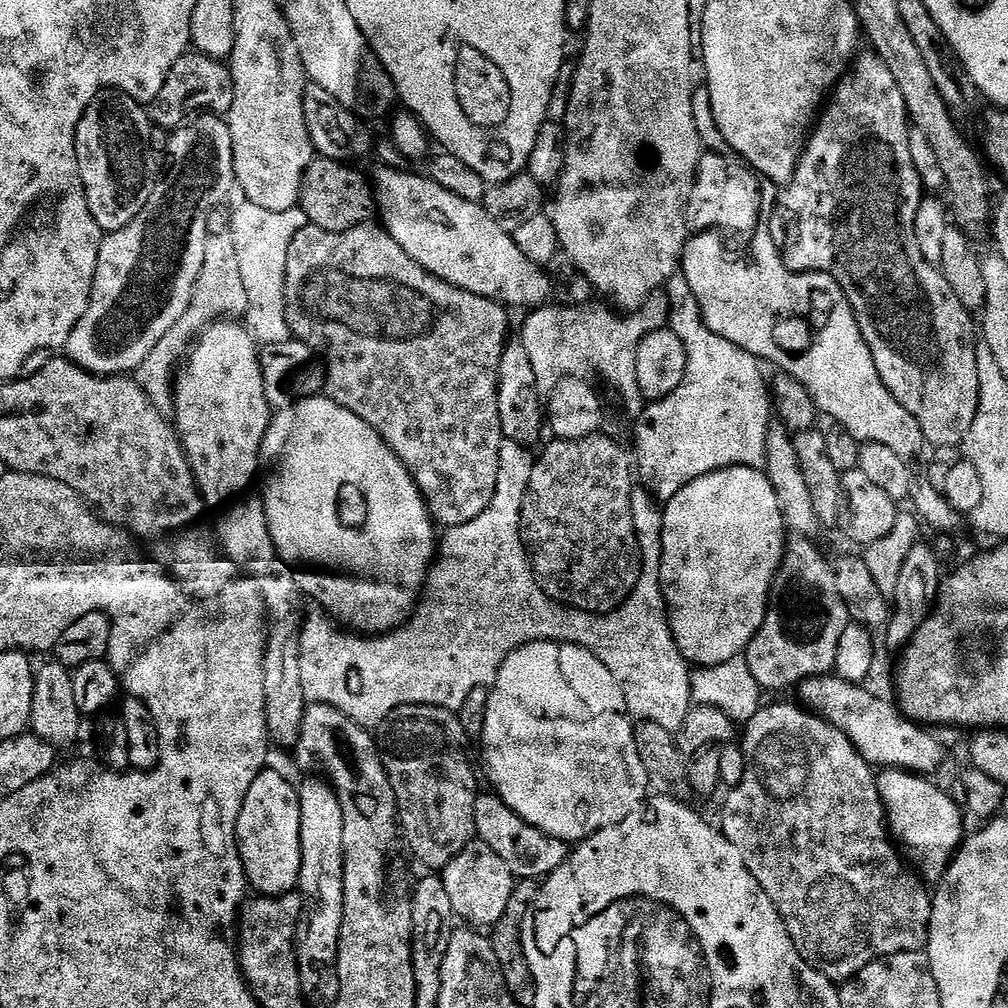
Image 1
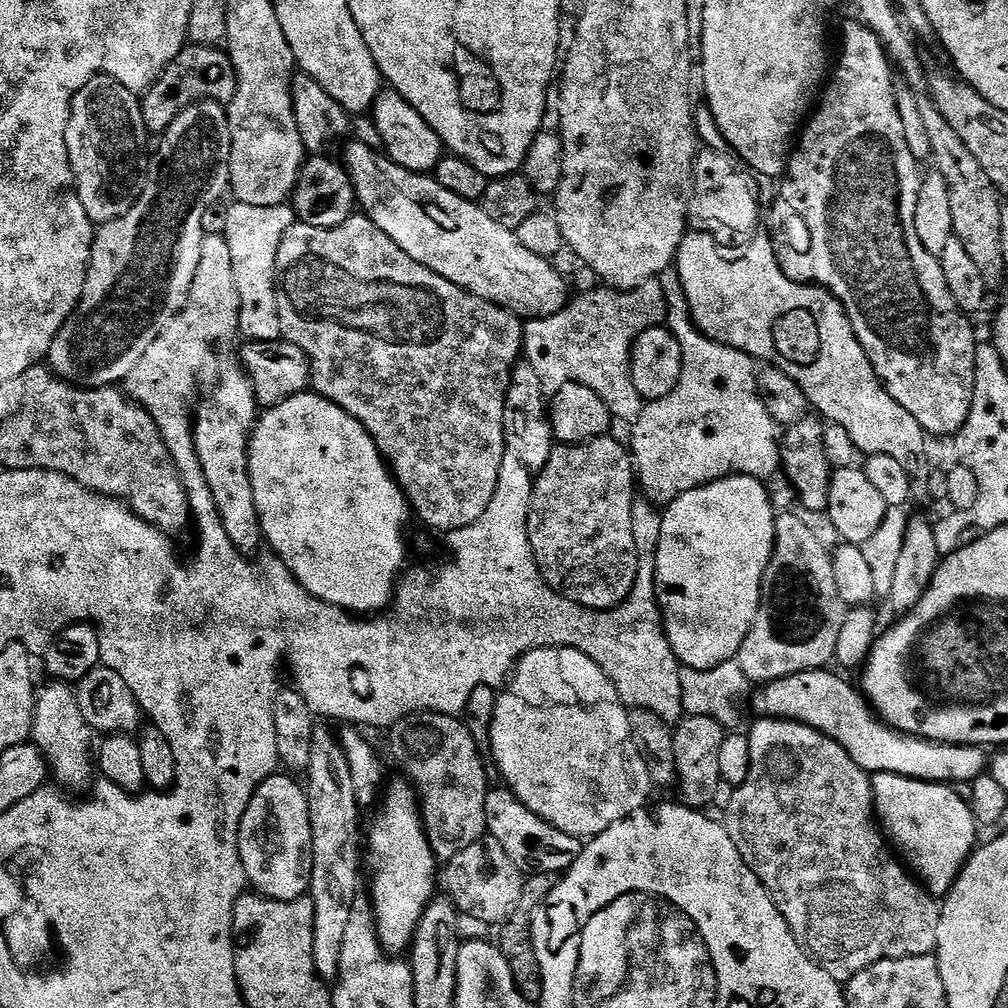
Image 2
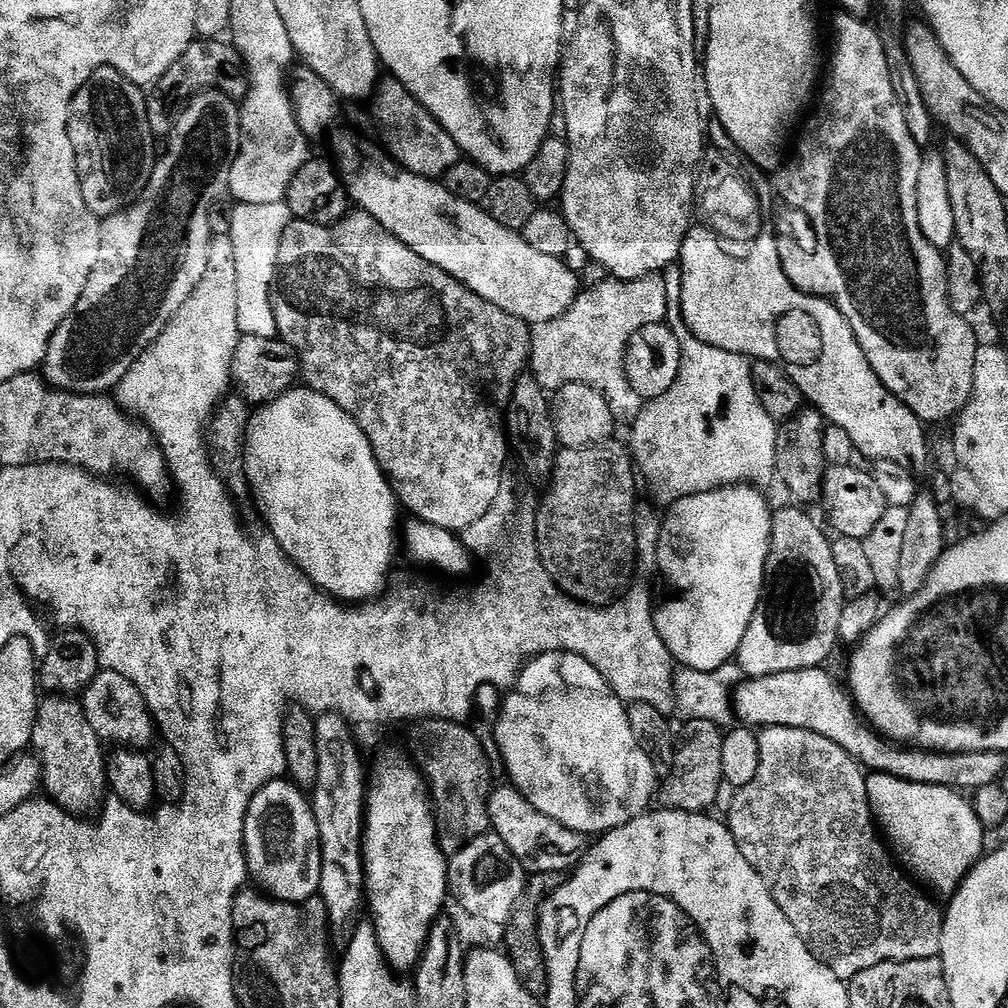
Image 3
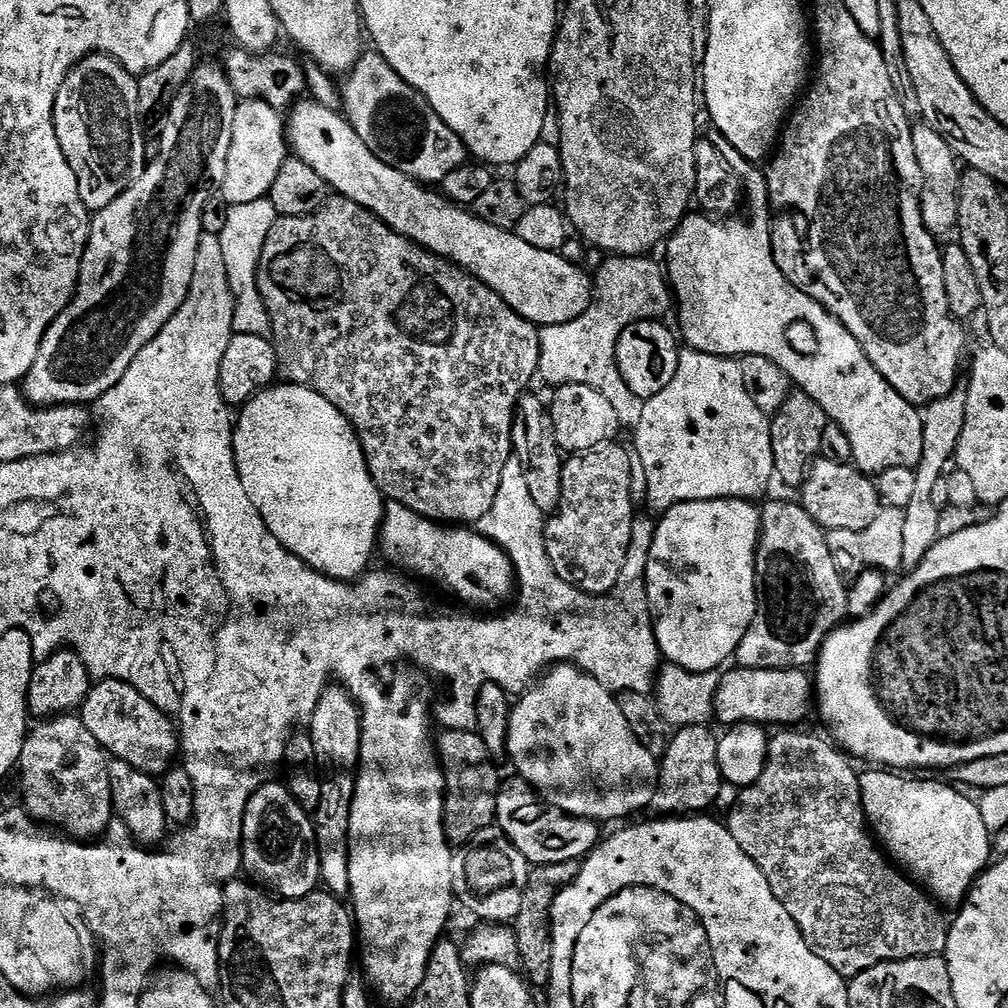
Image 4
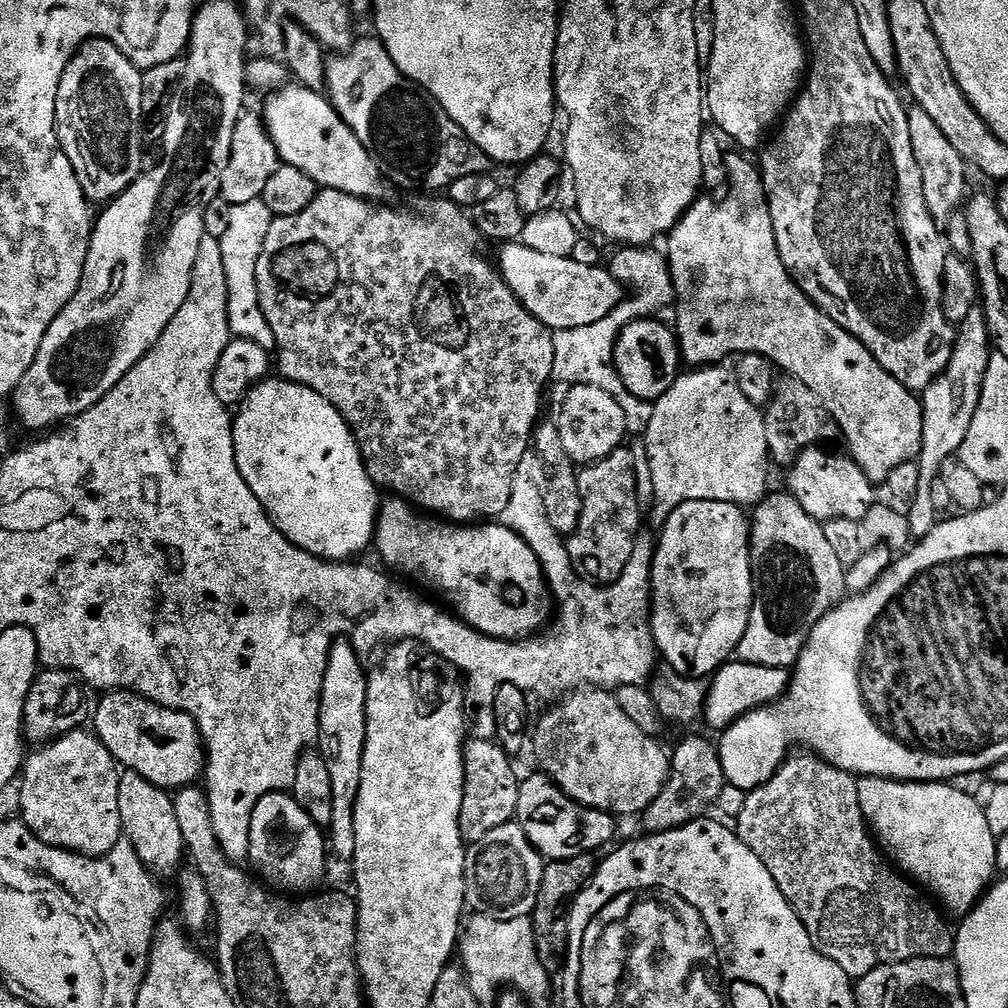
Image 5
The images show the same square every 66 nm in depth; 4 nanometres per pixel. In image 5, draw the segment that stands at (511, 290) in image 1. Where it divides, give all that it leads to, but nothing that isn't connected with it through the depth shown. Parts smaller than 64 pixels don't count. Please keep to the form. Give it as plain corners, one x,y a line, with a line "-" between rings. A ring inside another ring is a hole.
289,82
267,97
262,111
264,127
281,161
306,174
320,188
342,190
373,202
387,201
389,181
374,158
358,142
354,130
336,113
327,95
315,93
297,82
-
508,242
501,248
504,249
500,252
500,260
498,259
500,277
506,281
521,306
549,330
574,330
578,326
598,322
612,313
625,295
624,285
619,284
607,267
582,266
582,262
574,262
571,256
553,258
551,254
538,254
538,250
530,250
530,246
519,242

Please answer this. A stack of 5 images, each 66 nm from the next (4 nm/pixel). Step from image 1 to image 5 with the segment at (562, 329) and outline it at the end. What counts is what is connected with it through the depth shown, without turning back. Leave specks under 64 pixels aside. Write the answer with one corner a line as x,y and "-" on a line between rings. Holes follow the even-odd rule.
620,246
615,250
610,263
612,276
624,285
628,293
612,313
598,322
590,322
588,326
578,326
574,330
556,332
552,338
554,346
554,366
552,376
560,379
564,386
585,384
598,386
598,390
606,390
619,402
628,421
628,431
632,434
643,434
648,429
652,417
652,404
647,400
639,400
622,382
616,369
614,355
616,353
616,337
625,325
633,320
655,317
663,308
671,309
676,299
676,287
668,269
668,258
663,251
655,252
652,246

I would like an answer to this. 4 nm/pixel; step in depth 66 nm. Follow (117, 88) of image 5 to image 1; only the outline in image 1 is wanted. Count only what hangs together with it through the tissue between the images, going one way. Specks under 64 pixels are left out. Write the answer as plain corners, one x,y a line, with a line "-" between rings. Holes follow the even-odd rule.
119,90
101,92
82,114
76,131
80,187
101,233
122,230
146,206
152,193
147,160
152,132
154,125
145,105

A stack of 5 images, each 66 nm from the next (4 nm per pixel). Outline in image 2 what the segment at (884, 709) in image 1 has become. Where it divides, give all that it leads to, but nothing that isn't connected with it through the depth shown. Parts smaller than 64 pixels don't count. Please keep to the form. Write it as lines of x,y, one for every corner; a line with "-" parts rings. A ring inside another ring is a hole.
815,668
757,687
756,693
753,691
750,696
750,704
752,700
752,708
757,712
755,715
770,720
793,720
808,724
841,744
858,767
869,774
885,772
931,784
968,786
989,771
990,760
987,755
984,757
983,747
974,744
937,744
935,740
926,740
923,736
906,736
885,724
872,711
871,704
857,685
855,688
850,681
828,671
832,670

